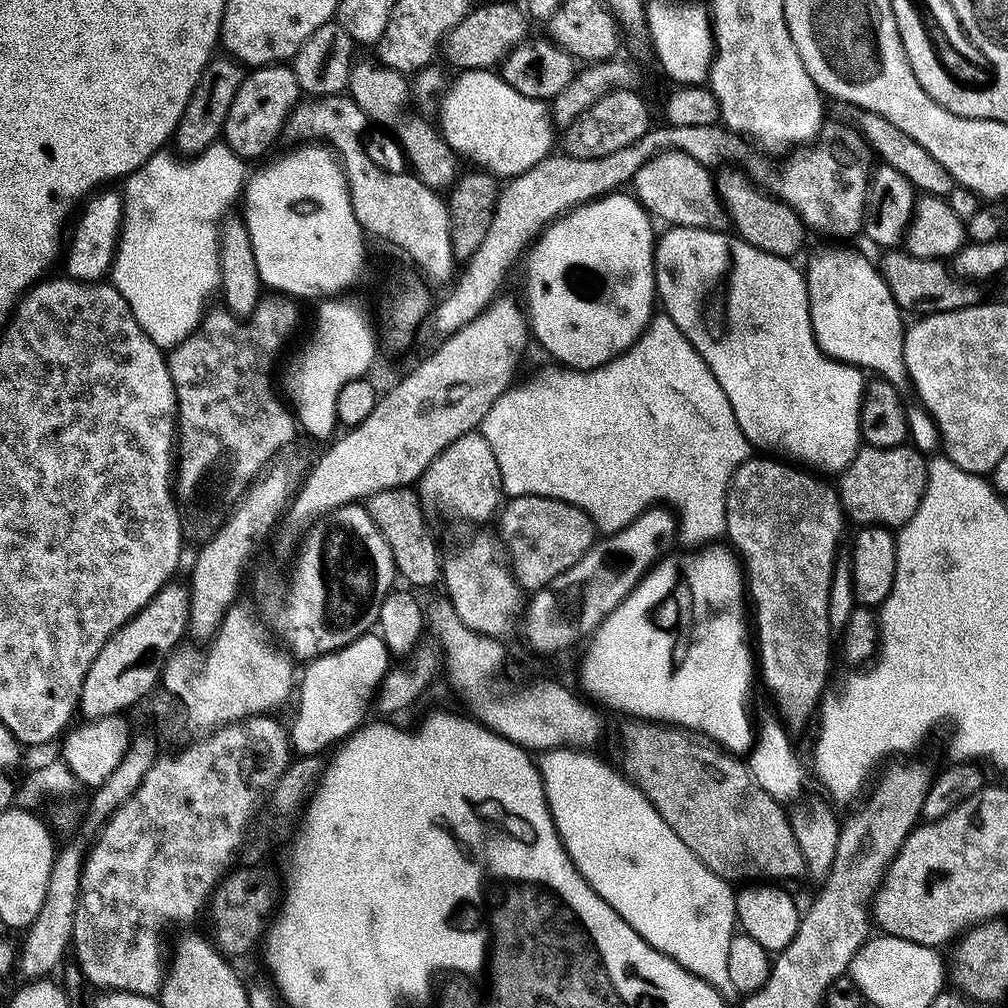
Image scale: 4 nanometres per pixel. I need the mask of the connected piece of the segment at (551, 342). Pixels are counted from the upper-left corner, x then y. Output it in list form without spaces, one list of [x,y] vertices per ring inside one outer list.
[[[624,194],[601,196],[598,200],[590,200],[587,204],[580,205],[579,208],[565,212],[563,216],[553,220],[536,236],[534,243],[527,249],[522,260],[522,264],[524,262],[524,300],[522,299],[522,304],[526,309],[526,319],[531,335],[534,337],[535,343],[537,340],[556,359],[556,362],[572,370],[598,368],[620,355],[621,352],[627,352],[644,335],[654,315],[652,304],[654,308],[658,297],[656,295],[656,265],[654,263],[654,232],[652,236],[653,221],[650,219],[649,213],[644,211],[644,206],[639,200],[631,195],[628,195],[629,197],[620,195]]]

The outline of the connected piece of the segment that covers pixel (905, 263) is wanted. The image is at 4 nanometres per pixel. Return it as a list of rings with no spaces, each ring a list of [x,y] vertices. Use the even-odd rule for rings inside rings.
[[[888,250],[883,253],[883,278],[898,308],[905,313],[931,314],[968,308],[981,303],[982,296],[975,283],[957,278],[940,260],[927,260],[921,256],[910,256],[904,250]]]

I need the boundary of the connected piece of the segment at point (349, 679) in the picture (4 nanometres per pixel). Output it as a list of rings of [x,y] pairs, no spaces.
[[[369,634],[360,636],[354,642],[347,644],[330,655],[320,656],[305,665],[302,680],[298,682],[298,712],[294,724],[289,727],[289,736],[292,739],[292,749],[299,756],[315,756],[326,752],[330,744],[337,745],[347,739],[357,728],[361,727],[367,719],[368,708],[371,709],[375,695],[379,691],[381,682],[387,676],[392,656],[387,648],[385,637]]]

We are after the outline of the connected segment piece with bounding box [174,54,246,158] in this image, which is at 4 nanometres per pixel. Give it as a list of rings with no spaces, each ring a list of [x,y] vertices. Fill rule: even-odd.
[[[216,54],[209,60],[186,102],[186,110],[182,110],[174,133],[174,144],[176,140],[177,148],[175,151],[181,157],[196,156],[221,139],[230,102],[234,102],[234,94],[238,94],[238,86],[242,86],[245,75],[245,65],[227,54]]]

